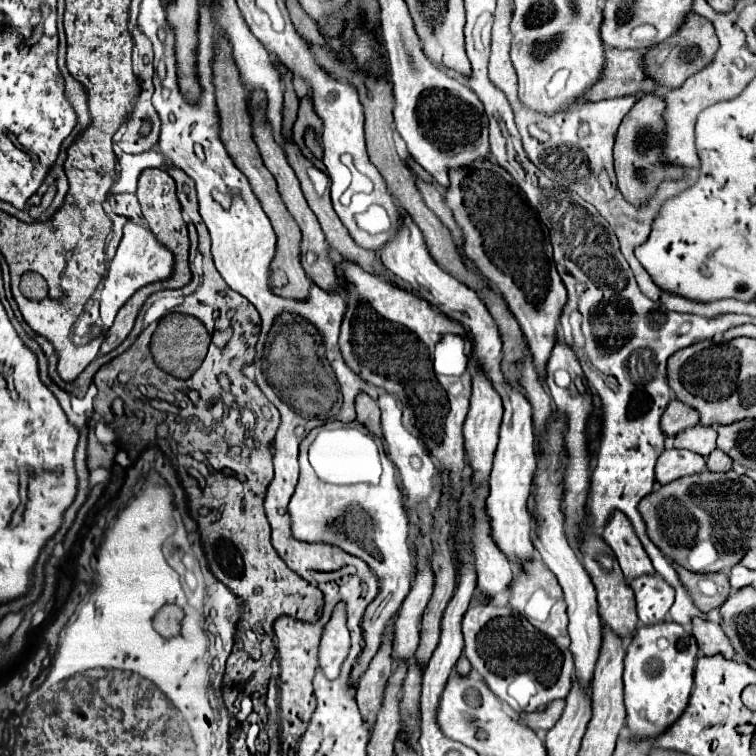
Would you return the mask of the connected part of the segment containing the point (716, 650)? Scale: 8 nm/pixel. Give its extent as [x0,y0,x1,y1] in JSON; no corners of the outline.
[691,618,733,658]

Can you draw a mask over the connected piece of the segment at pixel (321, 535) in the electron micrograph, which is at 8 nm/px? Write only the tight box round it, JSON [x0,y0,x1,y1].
[289,428,411,688]

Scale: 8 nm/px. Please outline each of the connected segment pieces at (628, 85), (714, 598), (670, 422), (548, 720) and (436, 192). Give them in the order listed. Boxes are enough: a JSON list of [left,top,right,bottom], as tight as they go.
[[583,50,647,100],[673,564,731,612],[661,400,699,436],[517,700,565,732],[417,180,463,250]]

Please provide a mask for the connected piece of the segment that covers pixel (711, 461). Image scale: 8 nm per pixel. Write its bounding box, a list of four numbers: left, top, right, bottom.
[707,450,733,472]

